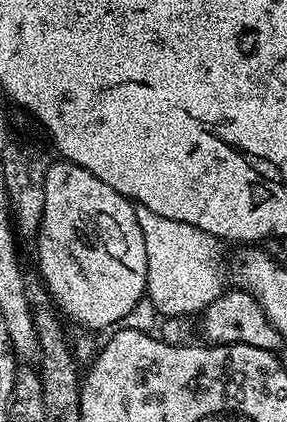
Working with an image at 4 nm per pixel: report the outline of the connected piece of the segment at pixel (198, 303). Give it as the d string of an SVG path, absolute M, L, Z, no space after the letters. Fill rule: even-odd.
M139 203L134 204L136 225L144 233L144 253L148 261L145 298L166 319L197 316L224 290L223 244L215 237L168 217L160 217Z

